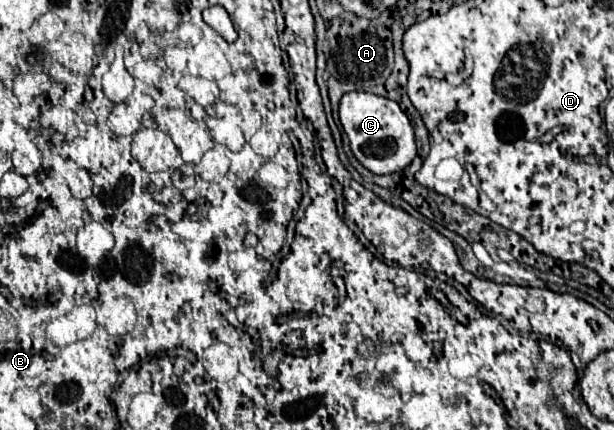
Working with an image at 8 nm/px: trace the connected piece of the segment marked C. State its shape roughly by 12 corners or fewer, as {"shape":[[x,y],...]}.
{"shape":[[353,91],[339,119],[357,161],[375,175],[417,155],[413,125],[381,95]]}

